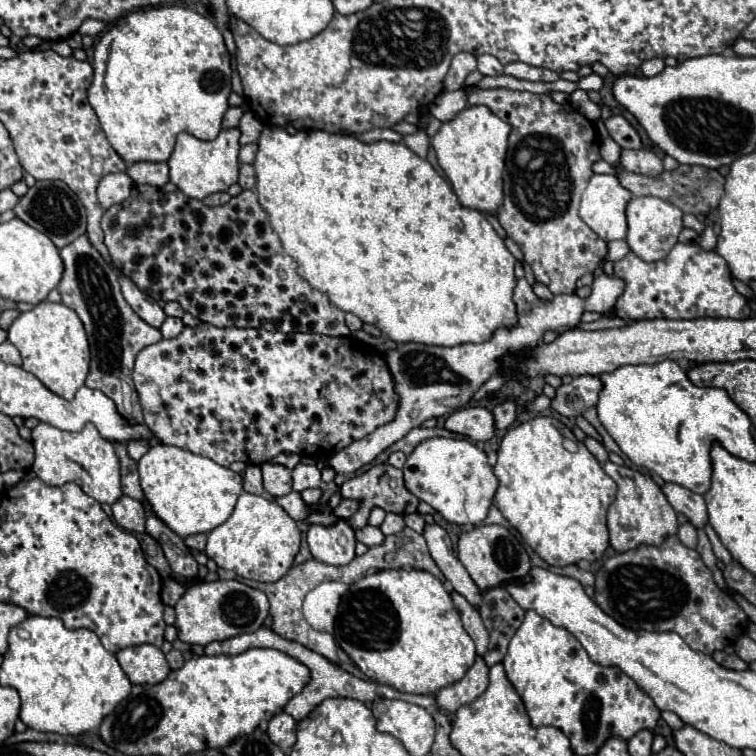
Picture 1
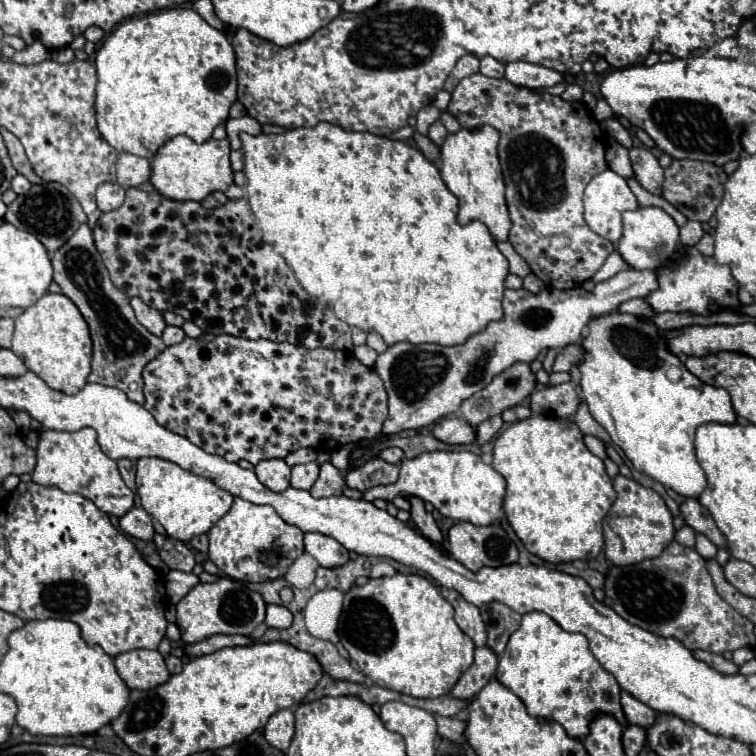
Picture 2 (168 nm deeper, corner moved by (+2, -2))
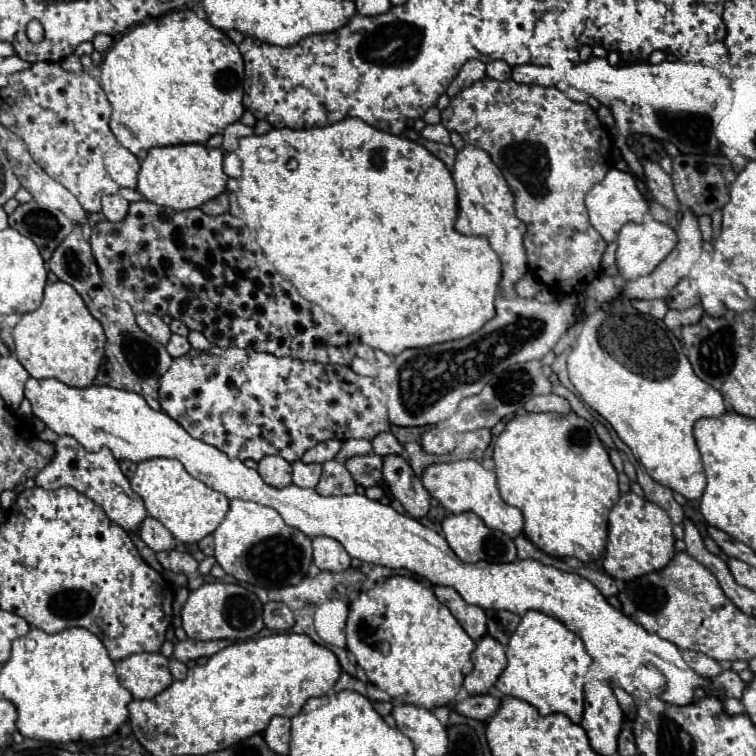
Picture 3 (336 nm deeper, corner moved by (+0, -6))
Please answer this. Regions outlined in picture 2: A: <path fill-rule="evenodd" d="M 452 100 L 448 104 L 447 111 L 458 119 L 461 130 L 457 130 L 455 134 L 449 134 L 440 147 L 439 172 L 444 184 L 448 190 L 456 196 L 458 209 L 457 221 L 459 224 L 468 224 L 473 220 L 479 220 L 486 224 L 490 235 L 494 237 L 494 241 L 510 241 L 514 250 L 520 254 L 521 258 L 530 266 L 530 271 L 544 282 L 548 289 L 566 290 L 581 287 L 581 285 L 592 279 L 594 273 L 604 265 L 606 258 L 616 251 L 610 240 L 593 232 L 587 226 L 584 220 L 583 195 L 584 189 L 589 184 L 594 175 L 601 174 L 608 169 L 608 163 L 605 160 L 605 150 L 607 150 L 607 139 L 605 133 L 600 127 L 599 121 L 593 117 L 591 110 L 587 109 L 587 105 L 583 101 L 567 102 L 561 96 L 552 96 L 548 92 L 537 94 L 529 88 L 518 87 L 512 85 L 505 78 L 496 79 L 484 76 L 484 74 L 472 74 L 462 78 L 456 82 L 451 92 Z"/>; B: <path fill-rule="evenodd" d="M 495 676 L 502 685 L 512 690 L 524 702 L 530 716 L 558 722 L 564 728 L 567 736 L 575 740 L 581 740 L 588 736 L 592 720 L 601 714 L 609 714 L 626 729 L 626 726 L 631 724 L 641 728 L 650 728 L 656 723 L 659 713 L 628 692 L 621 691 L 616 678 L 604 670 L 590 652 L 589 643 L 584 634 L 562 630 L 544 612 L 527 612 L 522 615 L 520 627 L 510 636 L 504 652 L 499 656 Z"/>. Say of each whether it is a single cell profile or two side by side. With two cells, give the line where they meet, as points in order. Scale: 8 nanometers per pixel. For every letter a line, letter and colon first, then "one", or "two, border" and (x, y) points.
A: two, border (461, 128), (474, 129), (487, 123), (499, 133), (497, 154), (511, 222), (507, 240)
B: two, border (621, 691), (621, 708), (629, 724)

